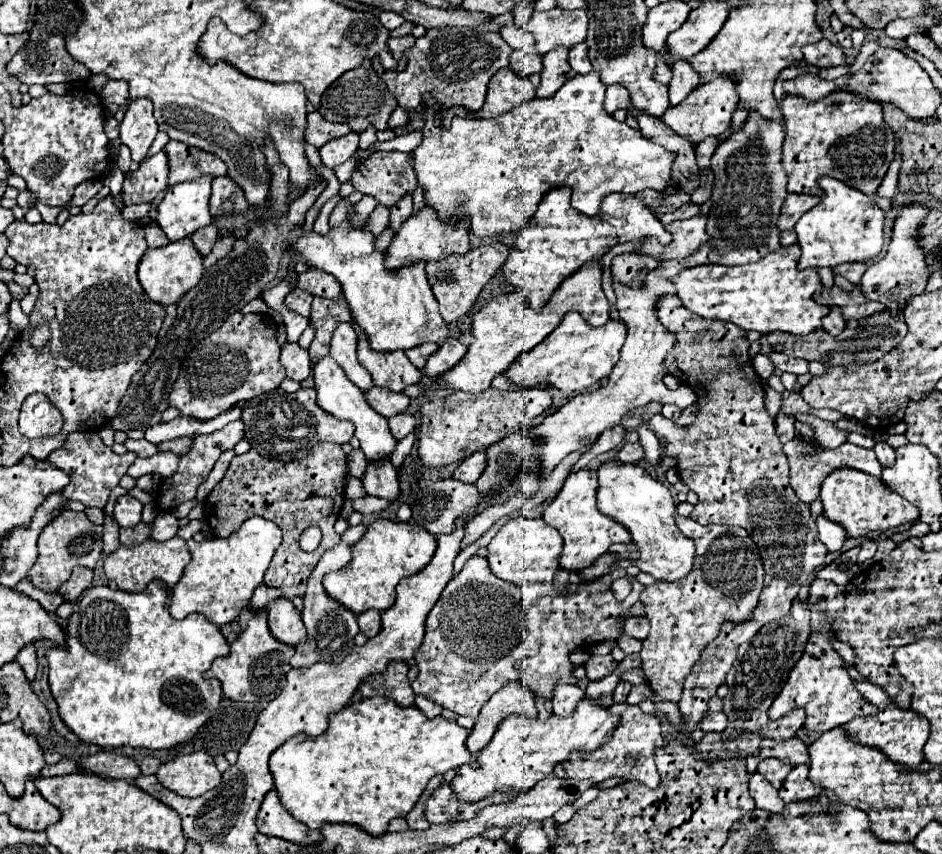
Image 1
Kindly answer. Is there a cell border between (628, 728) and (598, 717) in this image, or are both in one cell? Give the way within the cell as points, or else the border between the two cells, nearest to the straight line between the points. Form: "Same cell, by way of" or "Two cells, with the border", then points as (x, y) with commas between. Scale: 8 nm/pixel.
Two cells, with the border (562, 764), (567, 762), (573, 752), (592, 752), (609, 741), (613, 730), (620, 723), (620, 717), (613, 715), (608, 710), (609, 706)

